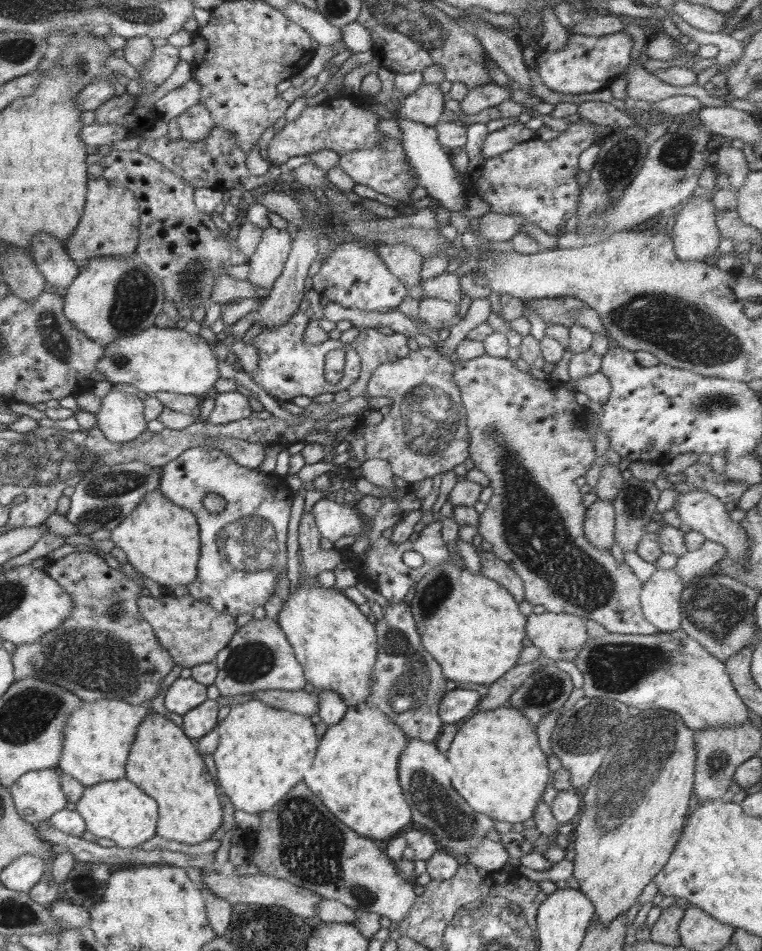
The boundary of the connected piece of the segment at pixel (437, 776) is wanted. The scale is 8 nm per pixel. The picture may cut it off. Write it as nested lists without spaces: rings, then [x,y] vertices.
[[[406,737],[407,745],[400,756],[398,770],[402,796],[411,808],[412,820],[426,826],[432,832],[440,849],[461,858],[480,844],[488,830],[494,828],[494,821],[489,816],[474,810],[456,792],[451,783],[455,768],[448,758],[438,751],[436,743]]]

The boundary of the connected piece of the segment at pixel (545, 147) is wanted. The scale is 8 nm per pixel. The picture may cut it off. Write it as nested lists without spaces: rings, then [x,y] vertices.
[[[582,122],[570,123],[566,130],[554,140],[539,138],[516,144],[508,152],[485,160],[481,170],[481,182],[473,186],[474,194],[490,205],[490,210],[506,214],[518,220],[518,233],[526,233],[523,227],[529,223],[548,234],[560,236],[564,226],[571,225],[578,209],[580,186],[576,183],[579,157],[593,143],[601,141],[603,133],[599,127]]]

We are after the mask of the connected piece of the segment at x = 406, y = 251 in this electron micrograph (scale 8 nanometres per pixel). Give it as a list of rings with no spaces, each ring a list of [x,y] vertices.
[[[395,244],[376,249],[379,258],[406,287],[414,287],[421,282],[423,256],[410,245]]]

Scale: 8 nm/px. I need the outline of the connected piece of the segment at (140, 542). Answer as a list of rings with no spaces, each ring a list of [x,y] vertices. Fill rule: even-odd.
[[[160,490],[146,493],[130,515],[111,531],[111,539],[127,556],[128,562],[143,576],[168,588],[189,585],[198,574],[200,537],[197,518],[168,500]]]

